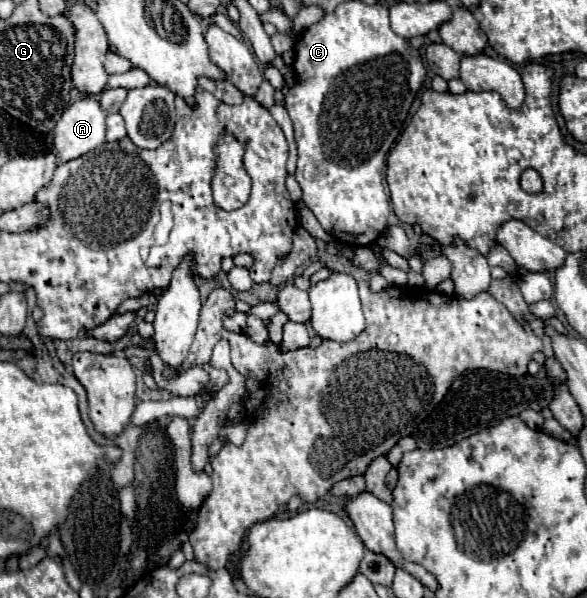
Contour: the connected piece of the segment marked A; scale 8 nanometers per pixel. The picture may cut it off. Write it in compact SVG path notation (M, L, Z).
M82 98L68 106L54 130L54 148L60 162L80 158L102 146L106 142L104 120L106 114L94 98Z

